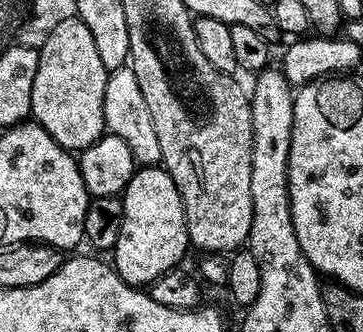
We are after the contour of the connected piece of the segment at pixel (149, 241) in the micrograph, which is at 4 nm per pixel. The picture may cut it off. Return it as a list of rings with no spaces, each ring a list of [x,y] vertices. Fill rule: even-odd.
[[[143,165],[136,170],[127,182],[127,188],[121,196],[123,203],[123,220],[120,236],[117,237],[113,250],[113,266],[116,273],[133,287],[146,288],[154,279],[160,279],[166,271],[180,266],[184,261],[183,254],[189,251],[187,241],[187,222],[185,209],[181,205],[181,193],[177,193],[177,185],[173,185],[173,177],[169,177],[162,165]]]

